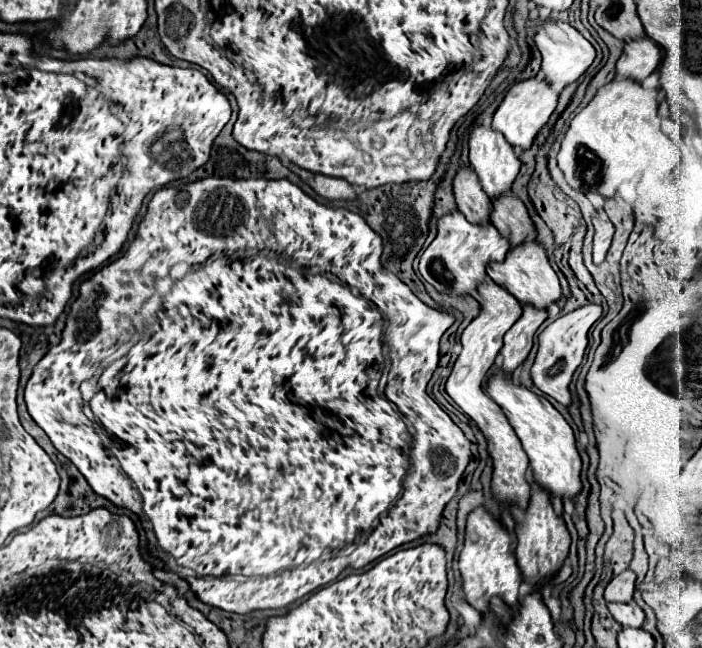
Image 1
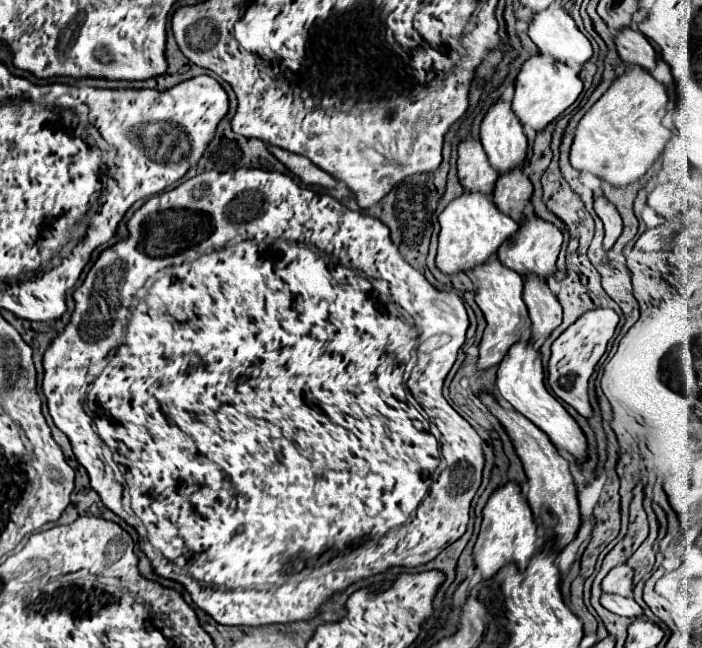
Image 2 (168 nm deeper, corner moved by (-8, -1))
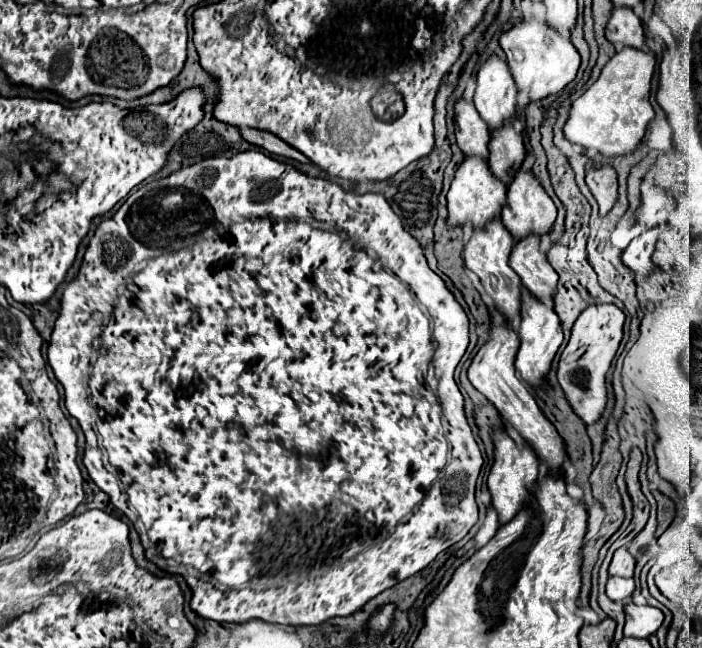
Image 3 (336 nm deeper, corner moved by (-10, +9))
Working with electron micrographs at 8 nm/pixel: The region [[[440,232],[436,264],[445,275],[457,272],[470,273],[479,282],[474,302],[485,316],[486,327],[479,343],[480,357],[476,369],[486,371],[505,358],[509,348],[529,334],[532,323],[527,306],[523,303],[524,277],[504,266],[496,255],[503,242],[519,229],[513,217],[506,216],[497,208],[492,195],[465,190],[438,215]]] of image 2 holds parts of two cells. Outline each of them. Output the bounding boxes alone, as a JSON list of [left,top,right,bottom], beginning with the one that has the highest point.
[[436,190,519,275],[470,255,532,371]]

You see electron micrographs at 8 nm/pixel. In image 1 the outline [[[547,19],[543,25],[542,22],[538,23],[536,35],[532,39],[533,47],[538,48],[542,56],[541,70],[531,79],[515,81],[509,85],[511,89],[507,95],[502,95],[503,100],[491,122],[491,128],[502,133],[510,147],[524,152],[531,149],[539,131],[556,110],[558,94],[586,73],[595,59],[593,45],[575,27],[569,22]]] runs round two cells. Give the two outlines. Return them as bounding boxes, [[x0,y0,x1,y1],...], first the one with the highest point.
[[532,19,596,94],[491,76,558,152]]

